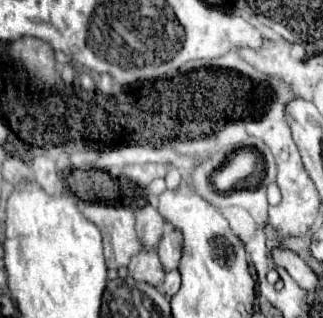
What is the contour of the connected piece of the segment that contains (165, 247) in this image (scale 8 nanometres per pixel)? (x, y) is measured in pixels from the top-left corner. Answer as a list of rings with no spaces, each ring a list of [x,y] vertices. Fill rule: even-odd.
[[[169,229],[159,245],[157,245],[157,255],[161,259],[161,265],[163,265],[163,271],[173,271],[179,267],[179,261],[181,261],[181,243],[183,243],[183,235],[175,229]]]

